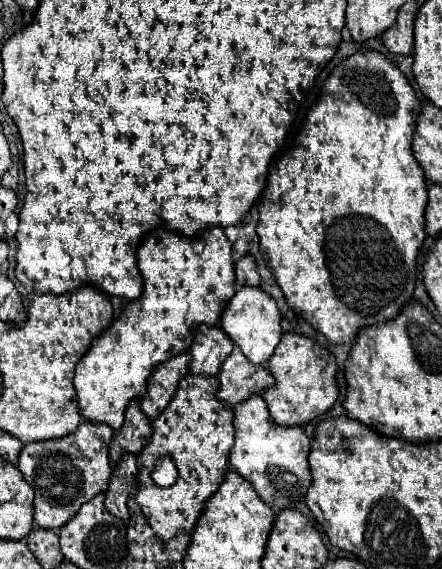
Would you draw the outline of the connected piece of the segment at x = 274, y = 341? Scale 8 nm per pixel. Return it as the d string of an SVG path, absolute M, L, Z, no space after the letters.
M243 286L235 292L235 296L229 300L223 316L221 316L221 328L225 334L233 340L233 344L245 354L245 358L257 366L265 366L269 358L273 356L283 330L281 330L281 312L275 304L275 300L265 294L261 288Z

